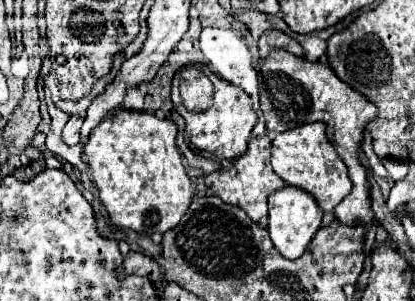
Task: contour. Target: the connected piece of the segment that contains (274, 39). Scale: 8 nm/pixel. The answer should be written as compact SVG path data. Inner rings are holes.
M267 31L259 39L259 55L261 55L261 61L265 61L273 49L285 49L285 51L297 55L297 57L303 57L303 47L293 37L285 35L281 31Z

